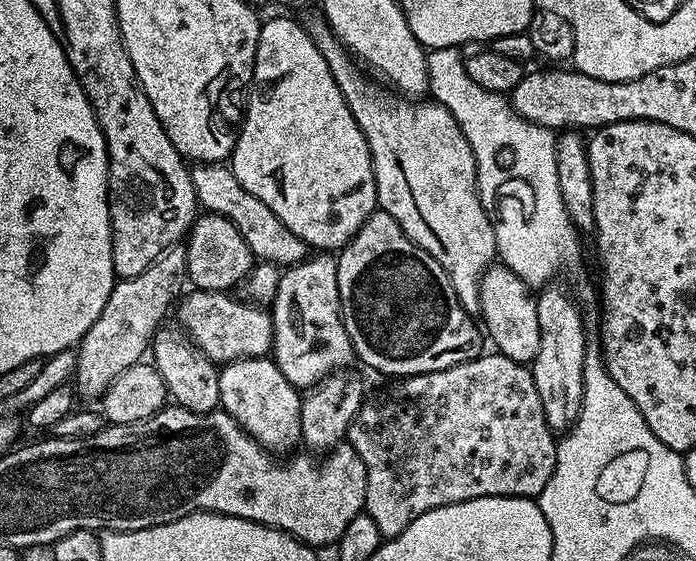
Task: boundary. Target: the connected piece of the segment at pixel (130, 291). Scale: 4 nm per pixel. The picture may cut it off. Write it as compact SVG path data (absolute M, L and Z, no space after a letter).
M179 243L167 248L154 263L146 266L146 270L142 270L142 274L117 279L116 285L110 290L110 298L106 298L106 306L102 306L102 314L98 314L94 326L90 326L90 330L86 330L86 334L80 339L78 345L74 388L79 395L81 392L82 395L93 396L93 398L103 396L110 386L110 382L114 382L114 378L118 378L118 374L122 374L122 370L141 363L145 359L152 337L156 335L164 322L162 320L168 312L168 307L170 307L170 312L173 305L177 303L178 297L185 291L187 270L188 250L183 243Z

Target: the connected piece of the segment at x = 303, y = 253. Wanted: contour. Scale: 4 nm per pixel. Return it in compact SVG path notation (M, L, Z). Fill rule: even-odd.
M197 163L191 173L197 205L205 213L234 222L238 234L242 234L246 246L250 246L257 261L268 260L272 264L291 266L308 259L308 243L298 238L298 234L294 234L294 230L290 230L290 226L286 226L286 222L282 222L282 218L278 218L278 214L274 214L274 210L270 210L270 206L266 206L262 198L254 198L250 190L241 186L231 167L223 163Z

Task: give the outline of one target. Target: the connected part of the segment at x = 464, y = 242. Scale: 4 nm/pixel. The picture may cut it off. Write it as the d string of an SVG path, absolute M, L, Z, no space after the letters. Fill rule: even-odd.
M323 15L305 19L303 26L326 58L330 74L334 74L334 82L338 82L370 146L379 211L390 214L404 233L446 270L463 308L469 314L479 313L480 280L497 259L496 239L480 201L476 159L466 134L454 122L454 114L431 98L401 98L371 79L363 80L357 61L349 56Z

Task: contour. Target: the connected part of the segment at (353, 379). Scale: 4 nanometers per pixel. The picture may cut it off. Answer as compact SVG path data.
M351 367L340 368L303 393L300 402L300 439L303 447L309 448L305 448L309 453L327 454L345 443L352 419L366 399L364 384L359 374L352 371Z

